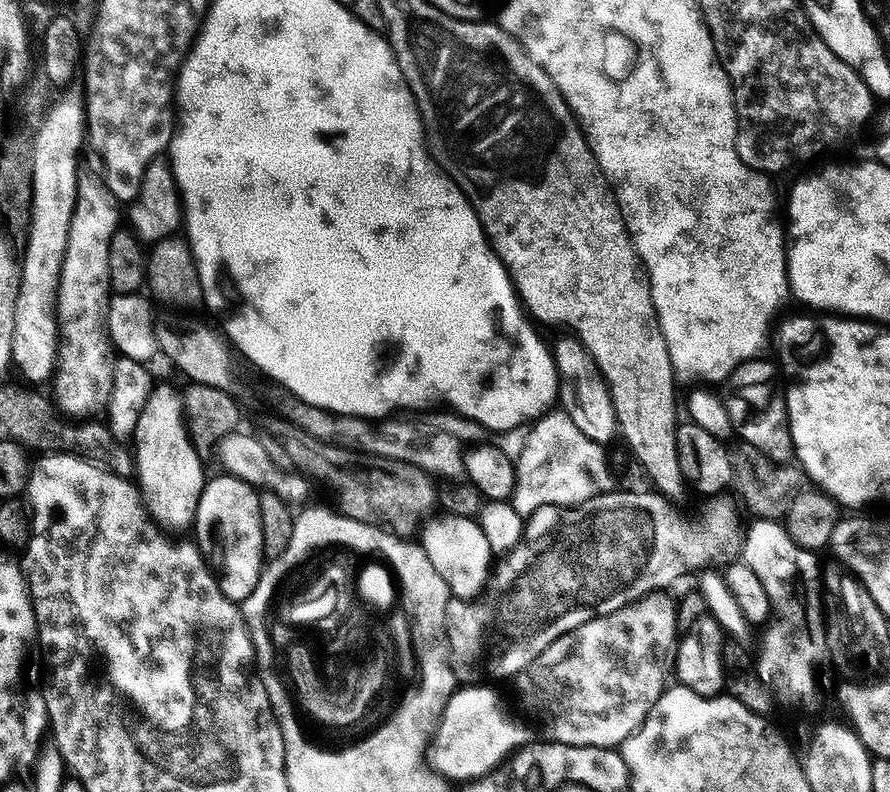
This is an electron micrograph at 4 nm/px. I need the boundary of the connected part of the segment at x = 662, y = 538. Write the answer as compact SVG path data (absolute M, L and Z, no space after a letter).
M648 490L648 512L644 512L644 508L636 512L636 516L644 516L644 520L648 520L648 524L640 524L640 528L644 528L644 534L650 534L651 538L648 572L641 576L641 580L656 586L676 581L682 574L682 558L686 562L698 562L702 568L720 568L735 561L743 549L744 529L733 500L724 497L718 494L707 497L696 518L686 518L671 499Z

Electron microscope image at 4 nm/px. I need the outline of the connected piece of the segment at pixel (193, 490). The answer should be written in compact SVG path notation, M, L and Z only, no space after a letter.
M157 383L153 387L148 402L144 407L143 414L138 418L134 429L134 441L137 448L134 449L134 472L138 479L138 487L148 509L148 515L161 529L173 528L180 532L183 528L191 529L196 519L196 507L198 498L202 494L206 483L204 468L200 465L201 453L192 444L192 437L189 436L187 427L182 415L182 396L179 391L175 392L168 384Z

